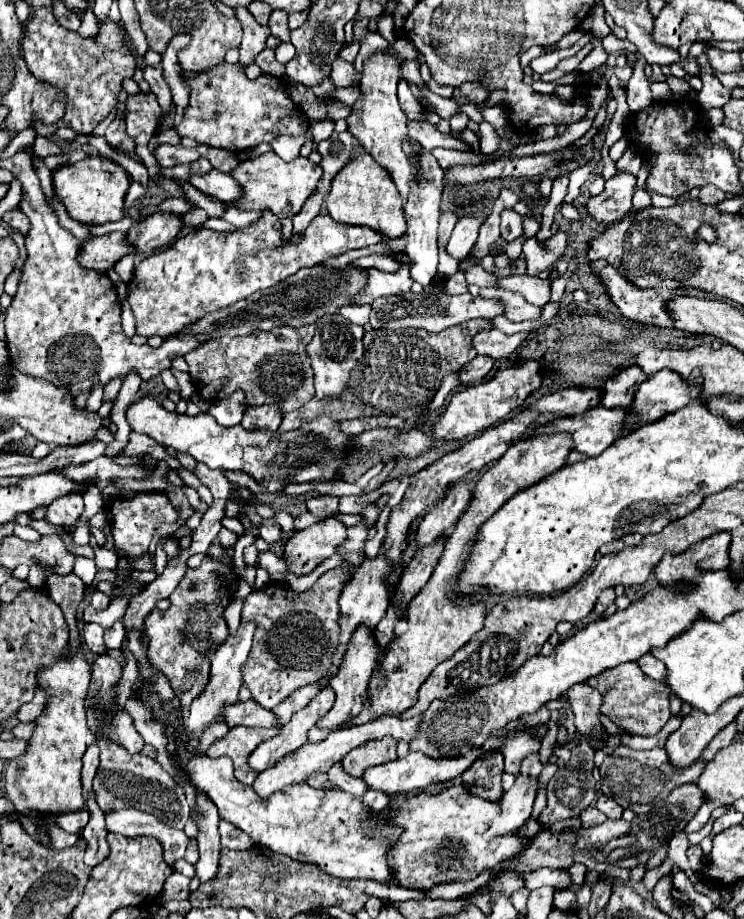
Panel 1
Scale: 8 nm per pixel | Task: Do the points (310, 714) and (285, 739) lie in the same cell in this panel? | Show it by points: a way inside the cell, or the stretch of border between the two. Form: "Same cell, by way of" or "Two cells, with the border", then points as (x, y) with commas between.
Same cell, by way of (300, 729)

